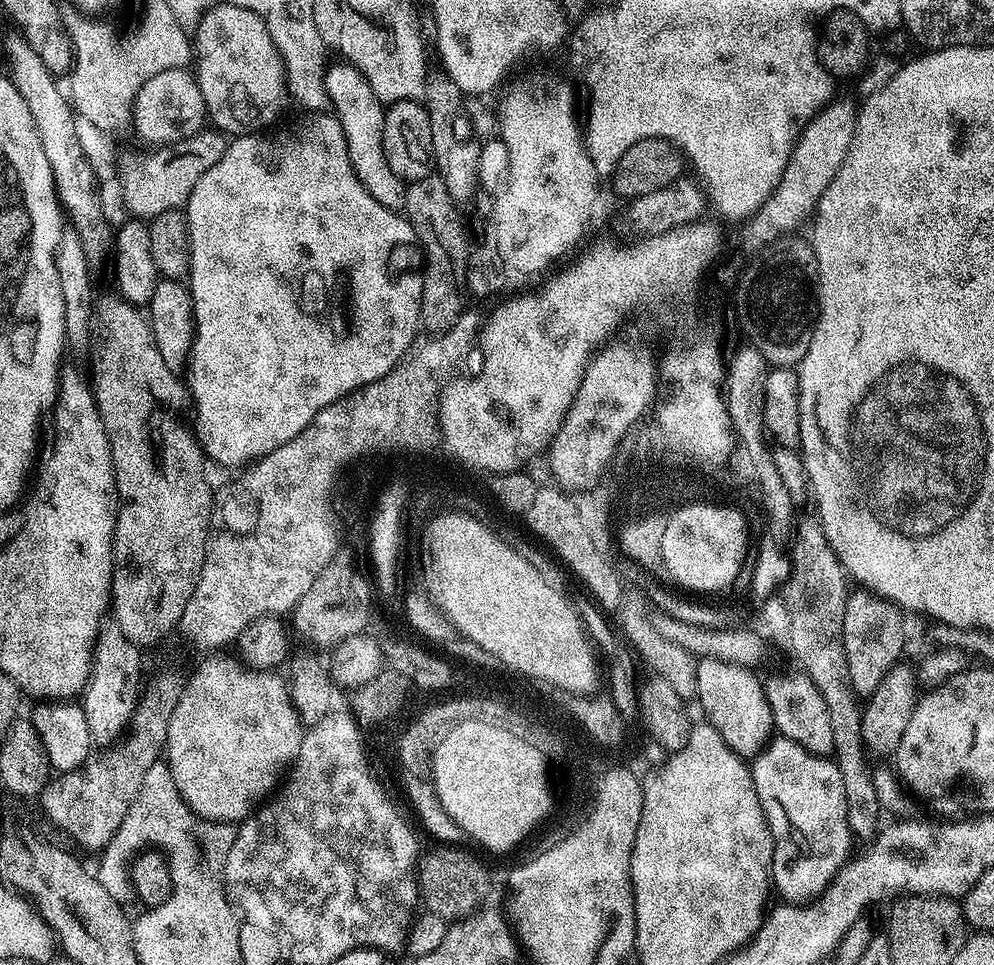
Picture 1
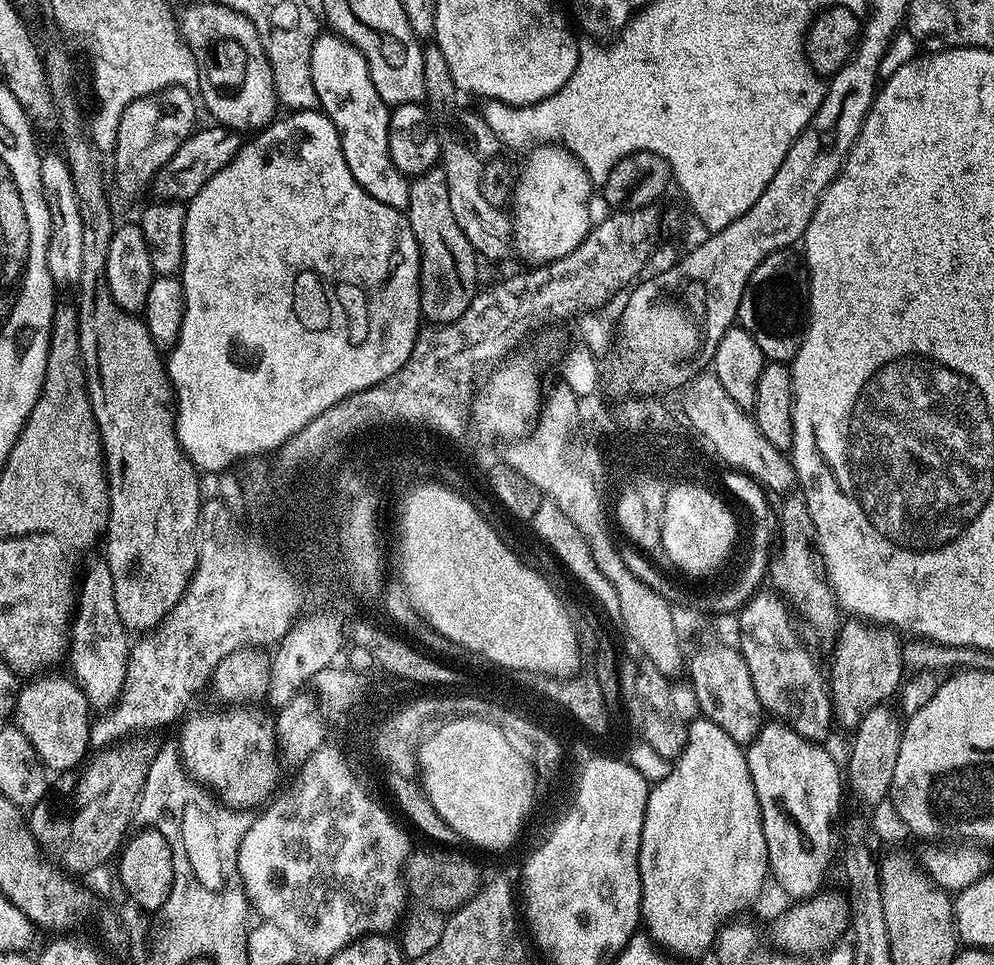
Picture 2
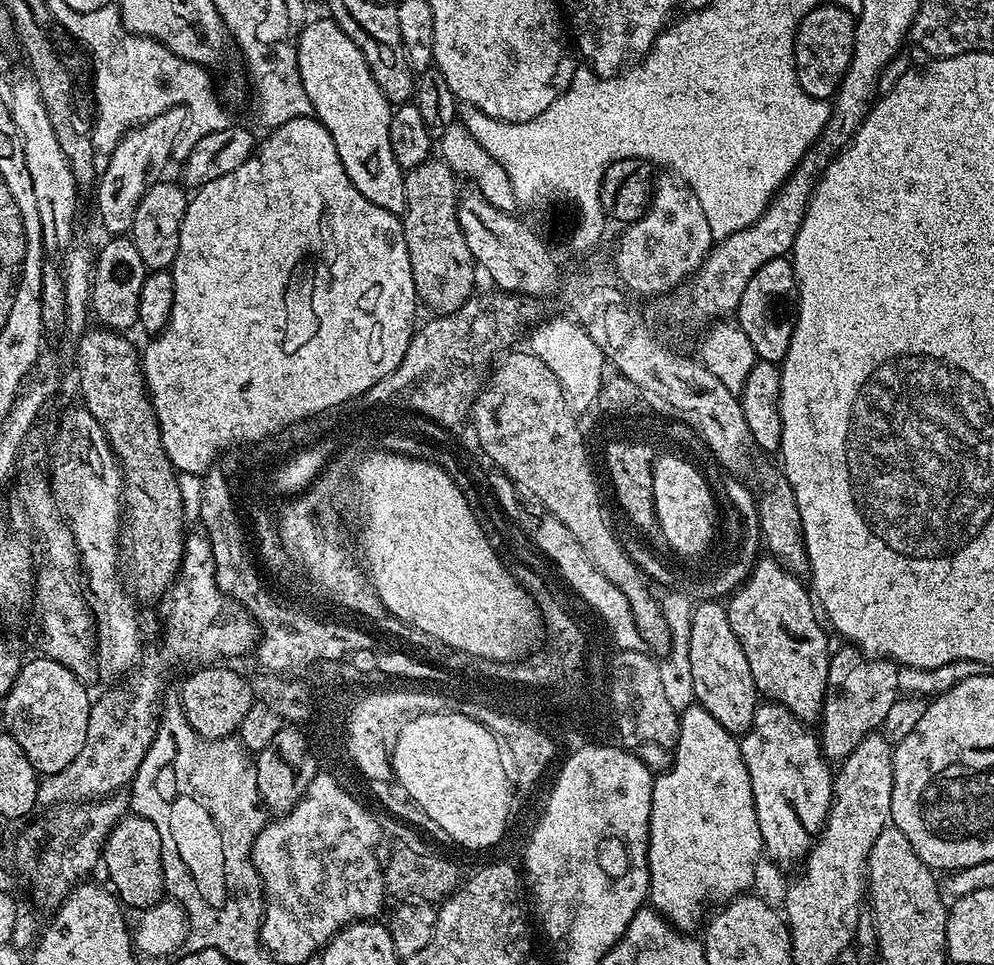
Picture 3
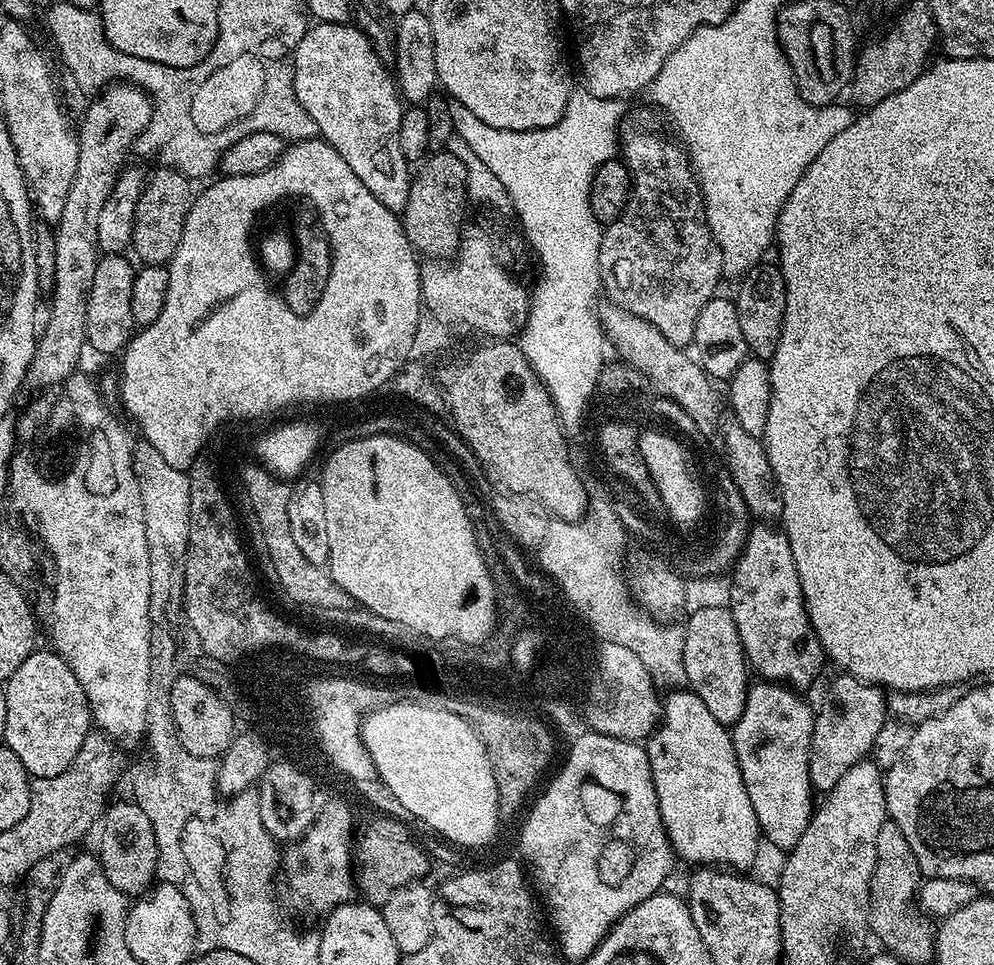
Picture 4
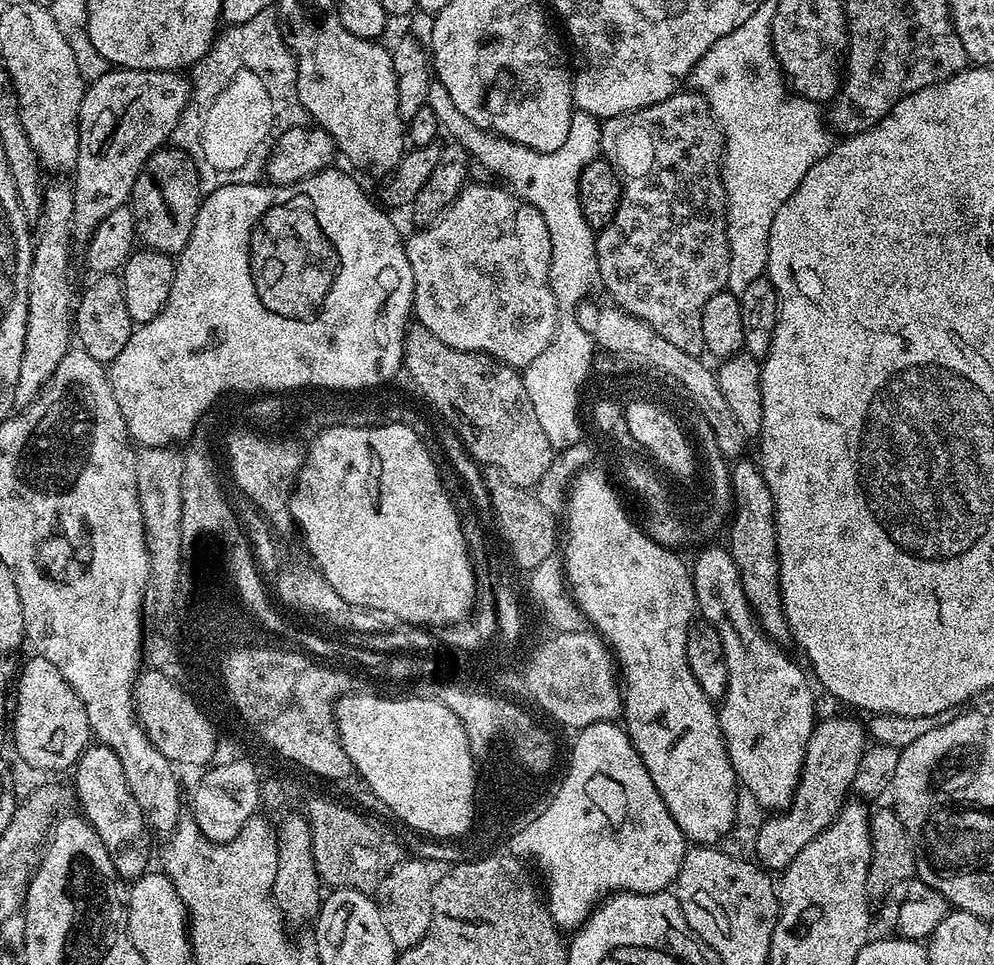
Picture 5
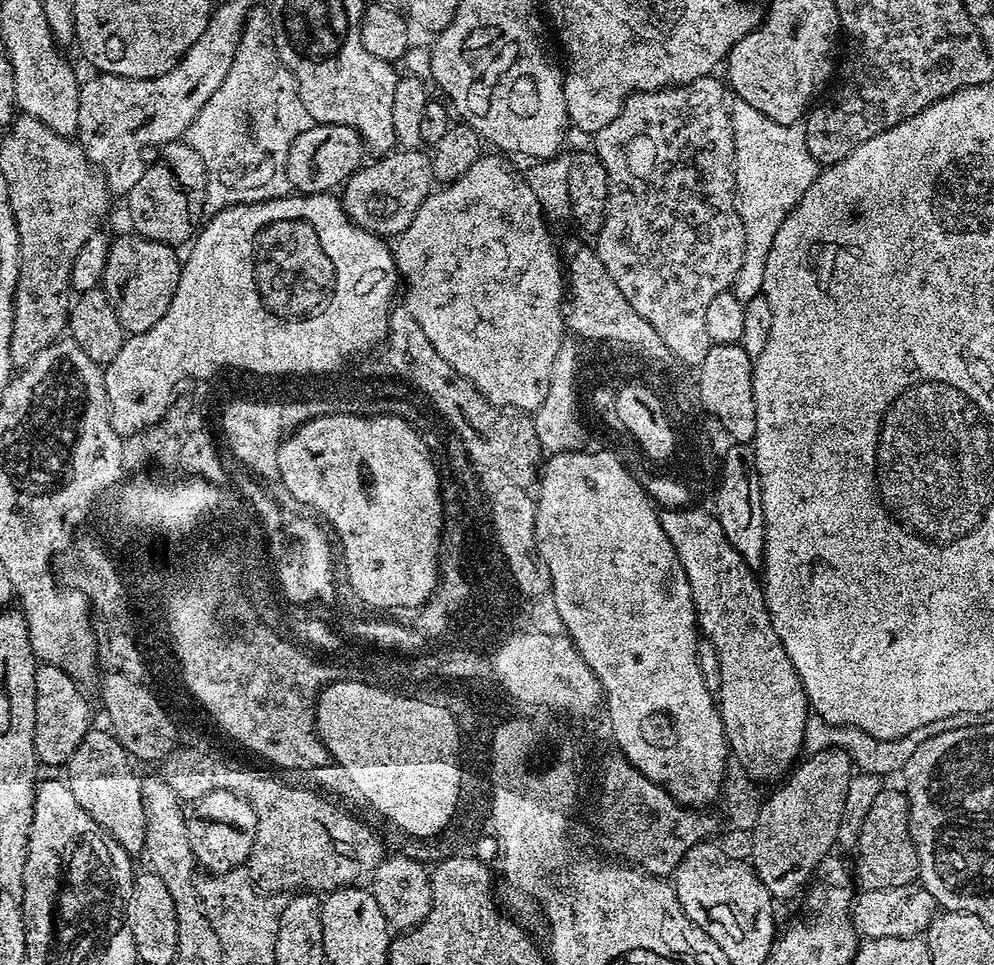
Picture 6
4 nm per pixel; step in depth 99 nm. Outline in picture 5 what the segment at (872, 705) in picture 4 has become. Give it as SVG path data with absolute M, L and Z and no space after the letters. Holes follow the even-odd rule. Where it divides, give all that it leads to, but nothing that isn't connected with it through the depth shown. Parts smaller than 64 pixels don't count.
M832 716L829 720L821 719L812 729L810 742L806 746L806 758L802 766L802 774L792 795L791 804L783 810L769 815L772 817L756 832L757 857L755 856L755 859L765 869L783 870L790 862L794 862L794 858L798 858L799 852L805 846L810 846L810 842L814 842L818 838L818 834L822 834L822 830L829 828L834 822L834 818L843 810L850 793L853 791L852 783L858 771L858 764L861 762L866 749L864 732L866 736L865 725L863 728L858 721L851 720L848 716Z

